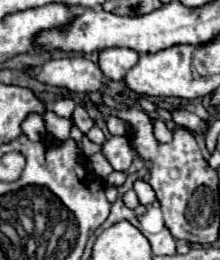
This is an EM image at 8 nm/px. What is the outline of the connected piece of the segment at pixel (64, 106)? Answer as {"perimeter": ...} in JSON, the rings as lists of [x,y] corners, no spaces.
{"perimeter":[[[66,97],[57,100],[51,105],[51,110],[59,117],[70,118],[77,103],[73,99]]]}

